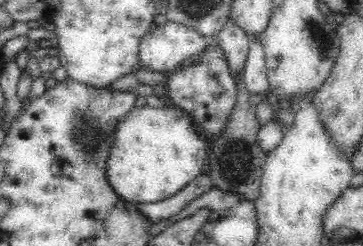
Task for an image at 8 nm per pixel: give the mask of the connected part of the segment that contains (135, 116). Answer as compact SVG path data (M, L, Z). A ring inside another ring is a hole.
M145 104L130 107L129 111L115 122L114 127L104 172L111 189L123 199L124 203L149 203L165 199L176 194L206 169L209 141L197 133L190 115L177 106L153 107Z

